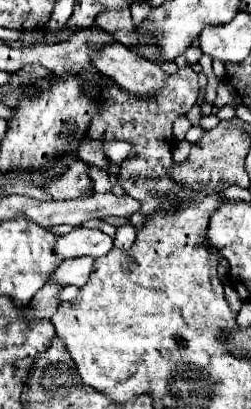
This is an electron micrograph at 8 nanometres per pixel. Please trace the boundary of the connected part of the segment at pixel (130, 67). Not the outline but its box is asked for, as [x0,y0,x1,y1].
[89,43,167,95]

